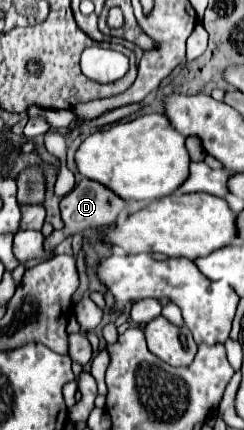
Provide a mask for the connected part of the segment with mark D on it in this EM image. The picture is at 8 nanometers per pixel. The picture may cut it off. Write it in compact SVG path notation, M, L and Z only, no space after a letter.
M83 178L59 204L65 236L87 228L103 228L117 222L125 202L99 182Z

